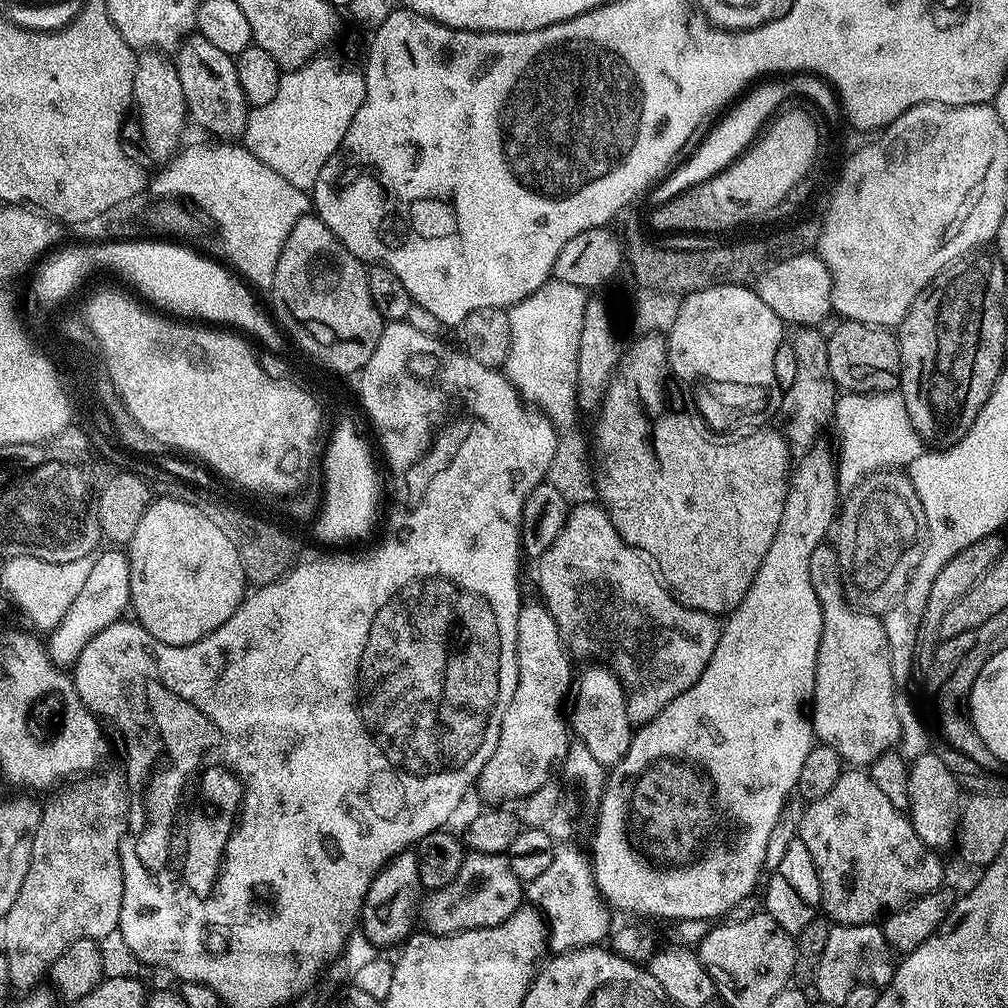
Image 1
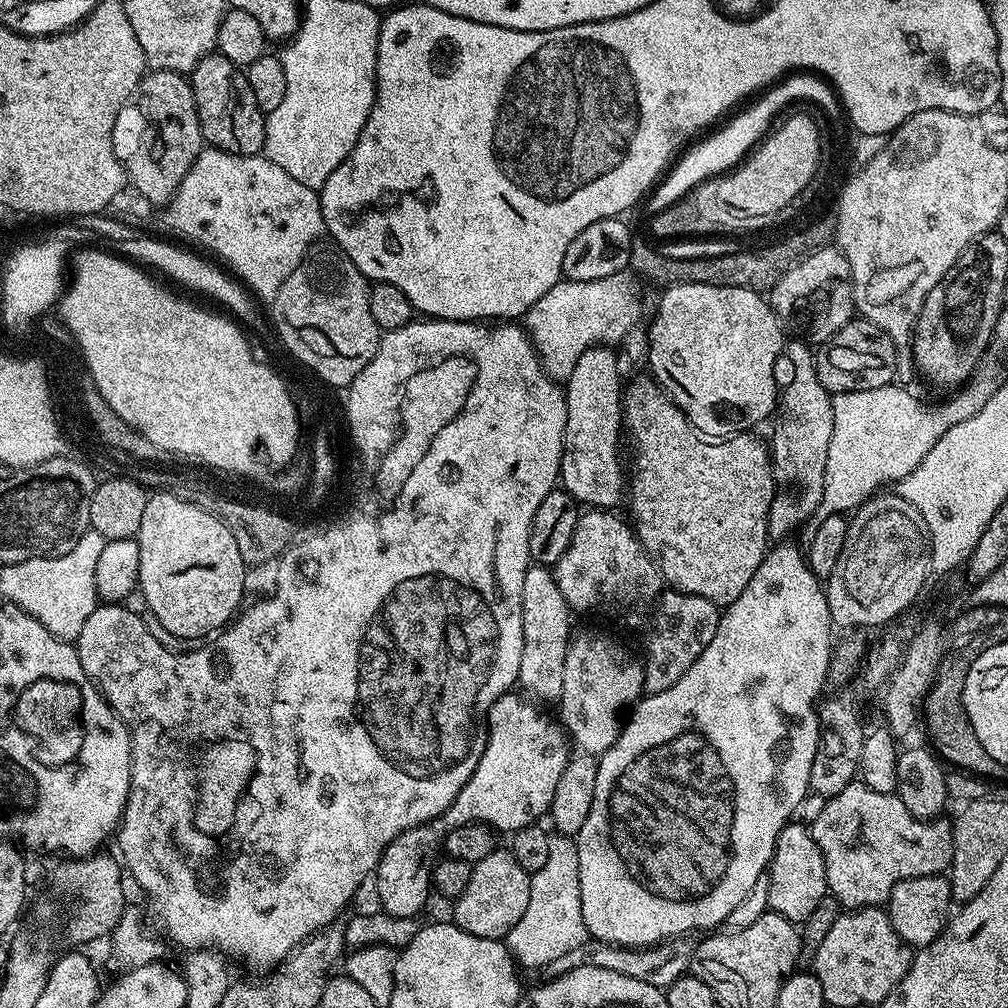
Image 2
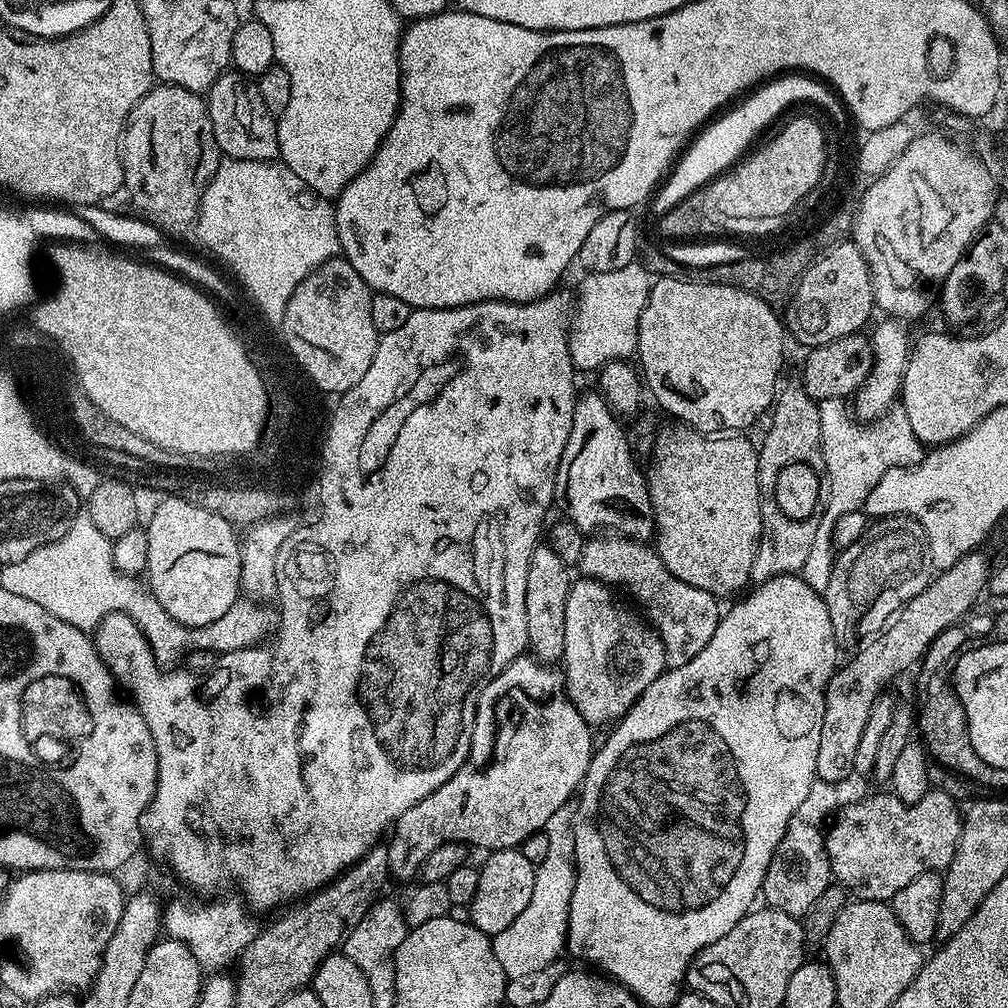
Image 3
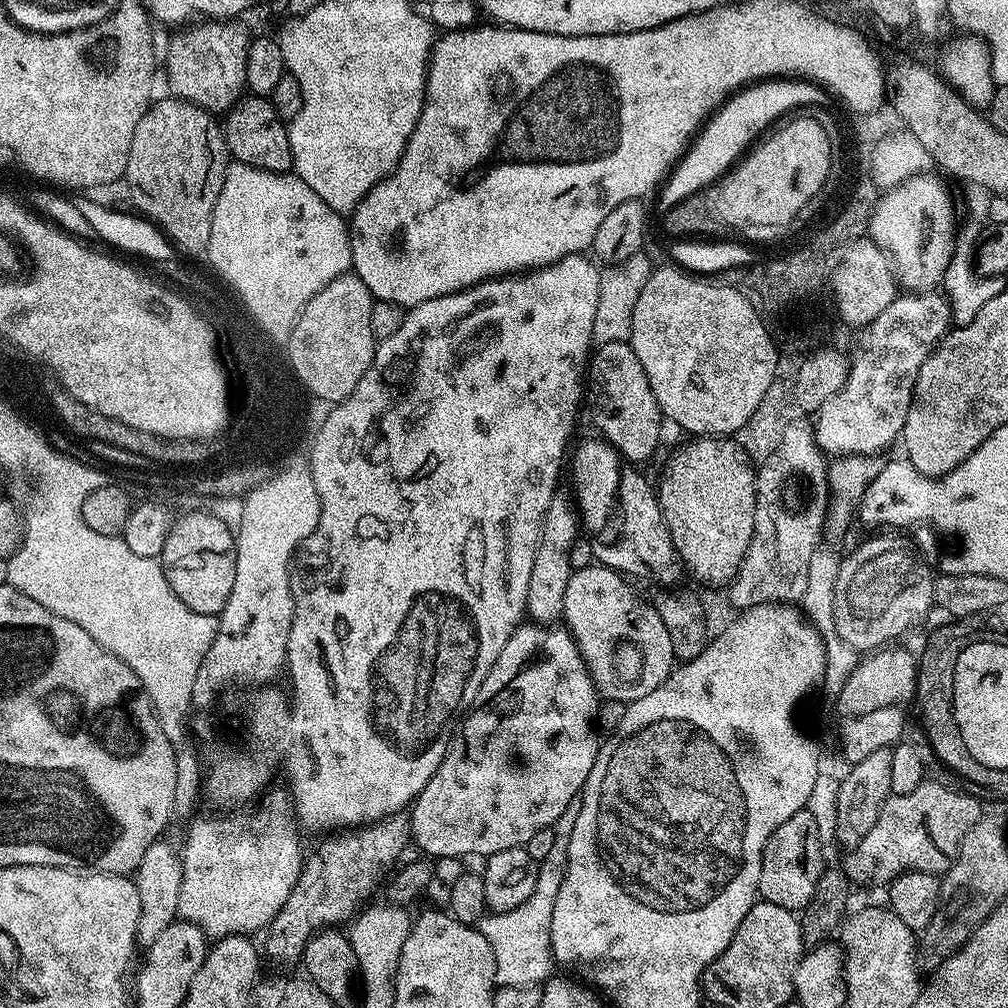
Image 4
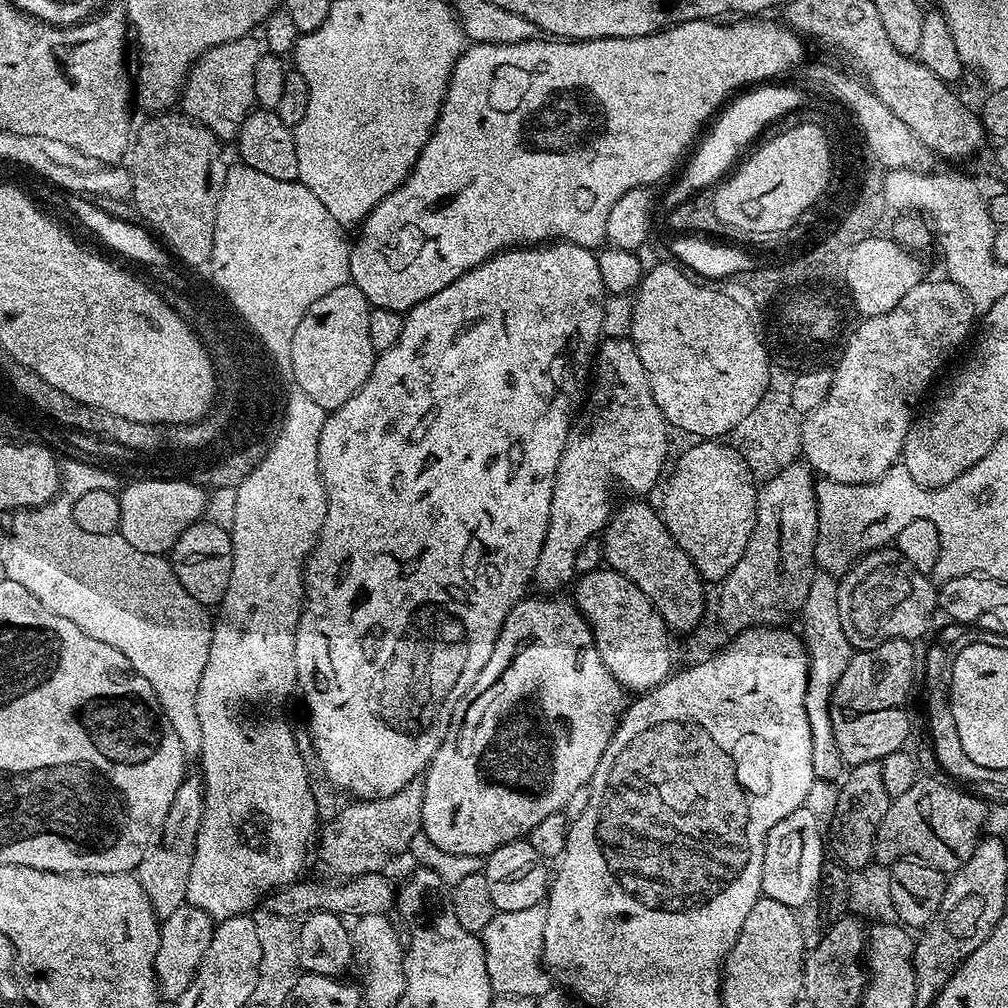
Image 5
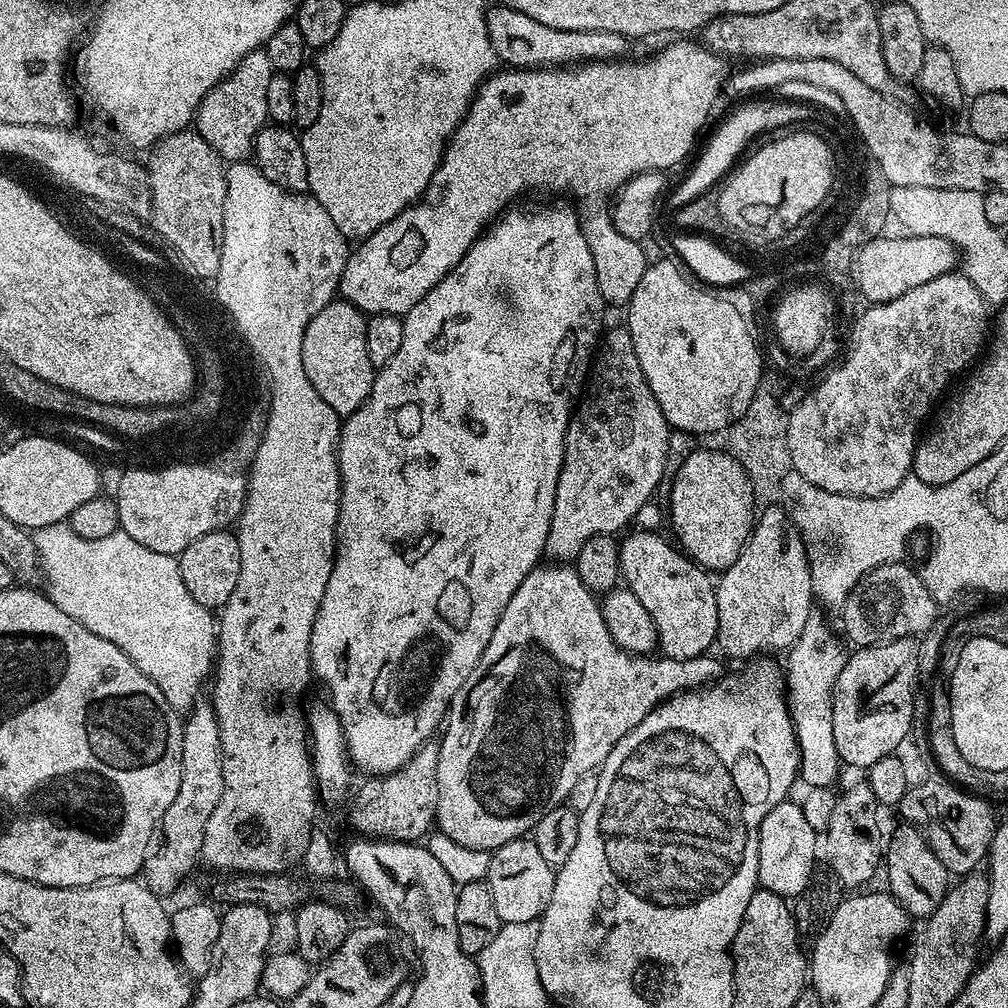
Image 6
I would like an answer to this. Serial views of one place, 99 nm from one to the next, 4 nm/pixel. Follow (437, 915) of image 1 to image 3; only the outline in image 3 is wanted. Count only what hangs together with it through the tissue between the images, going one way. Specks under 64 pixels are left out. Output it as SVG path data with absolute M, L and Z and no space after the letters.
M504 848L500 852L489 851L484 864L479 865L480 877L478 890L474 894L470 905L470 923L478 930L482 930L488 937L502 934L526 905L530 902L530 894L534 890L534 874L536 865L532 864L520 852L519 848Z

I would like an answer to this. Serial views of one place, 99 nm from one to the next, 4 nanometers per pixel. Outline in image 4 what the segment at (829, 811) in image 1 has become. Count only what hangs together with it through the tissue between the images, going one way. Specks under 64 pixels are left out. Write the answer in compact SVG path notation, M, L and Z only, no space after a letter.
M928 778L918 790L910 790L910 794L889 796L874 826L870 826L870 834L866 834L866 838L862 838L842 861L849 881L853 885L887 886L904 872L947 872L956 860L962 838L982 815L979 802L965 792Z

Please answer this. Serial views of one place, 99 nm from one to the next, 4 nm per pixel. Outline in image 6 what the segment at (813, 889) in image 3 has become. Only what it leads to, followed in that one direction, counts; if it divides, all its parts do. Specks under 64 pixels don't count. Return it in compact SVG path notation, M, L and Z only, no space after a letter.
M792 803L774 806L774 810L770 810L766 818L762 818L758 838L759 887L785 898L799 898L808 889L808 883L812 881L812 873L818 864L818 833L806 820L801 805Z

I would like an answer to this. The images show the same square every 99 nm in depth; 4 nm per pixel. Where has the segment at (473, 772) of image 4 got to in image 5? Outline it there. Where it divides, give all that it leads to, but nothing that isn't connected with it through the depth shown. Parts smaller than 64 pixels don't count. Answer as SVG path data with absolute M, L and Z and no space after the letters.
M525 598L515 604L506 618L504 628L500 632L498 642L494 646L494 654L490 654L490 662L482 666L482 674L474 678L474 686L458 702L454 714L448 723L446 738L442 746L438 746L438 754L428 763L422 776L424 797L422 798L422 829L423 839L428 839L440 852L449 852L452 856L480 856L486 858L498 846L506 846L515 840L522 840L528 833L542 822L542 818L550 818L550 814L561 811L566 802L570 802L570 794L592 782L594 770L598 770L598 762L602 762L602 754L606 754L606 746L616 733L616 725L626 711L626 690L612 677L610 670L602 662L596 649L596 641L592 638L592 628L584 619L579 608L571 599L540 598L531 600Z

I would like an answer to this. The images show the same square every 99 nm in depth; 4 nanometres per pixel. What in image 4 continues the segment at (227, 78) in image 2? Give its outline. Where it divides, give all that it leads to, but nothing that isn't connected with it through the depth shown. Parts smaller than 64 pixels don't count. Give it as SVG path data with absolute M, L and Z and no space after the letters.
M248 94L236 100L223 117L222 131L233 161L254 164L267 172L287 172L292 168L288 130L272 108L271 99Z

